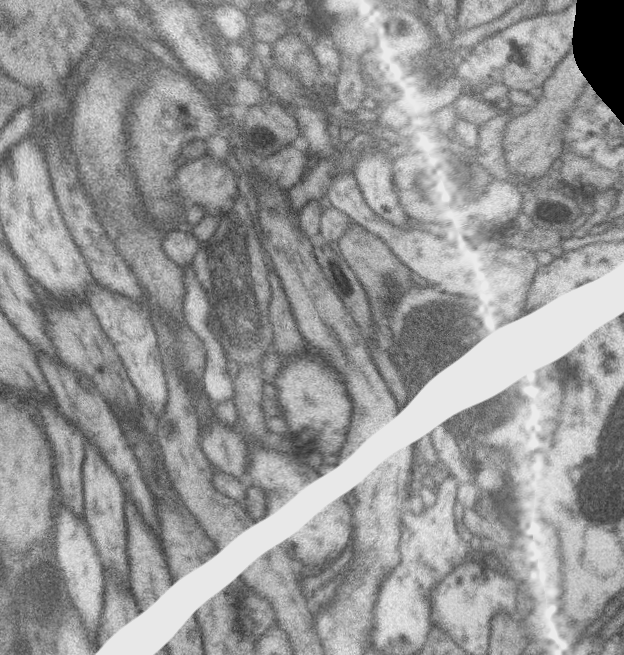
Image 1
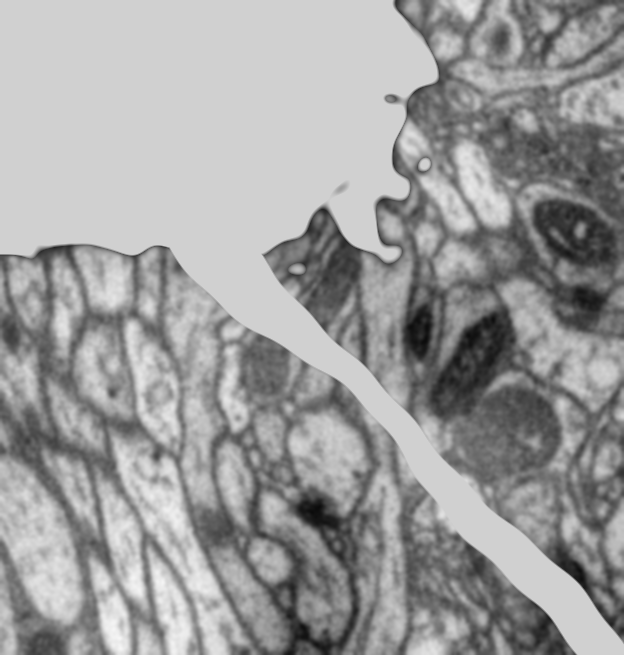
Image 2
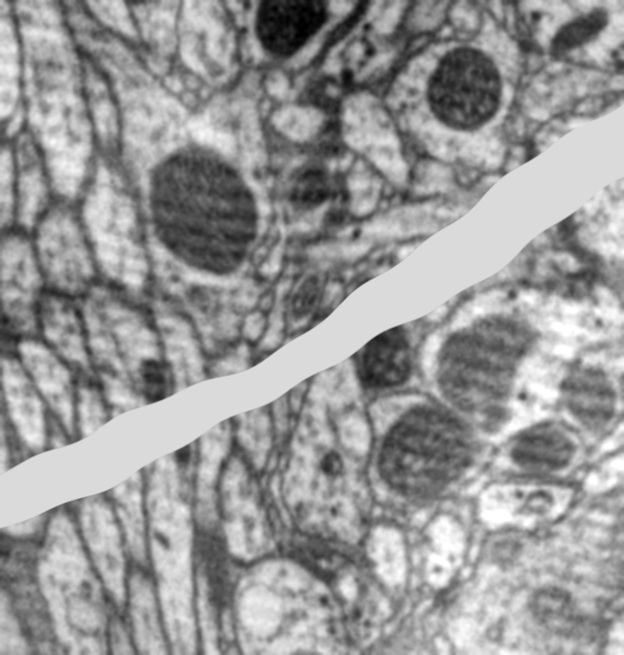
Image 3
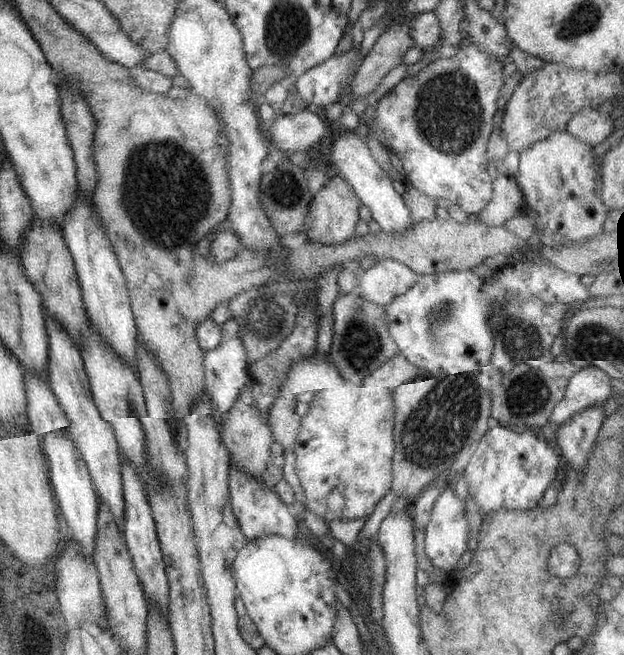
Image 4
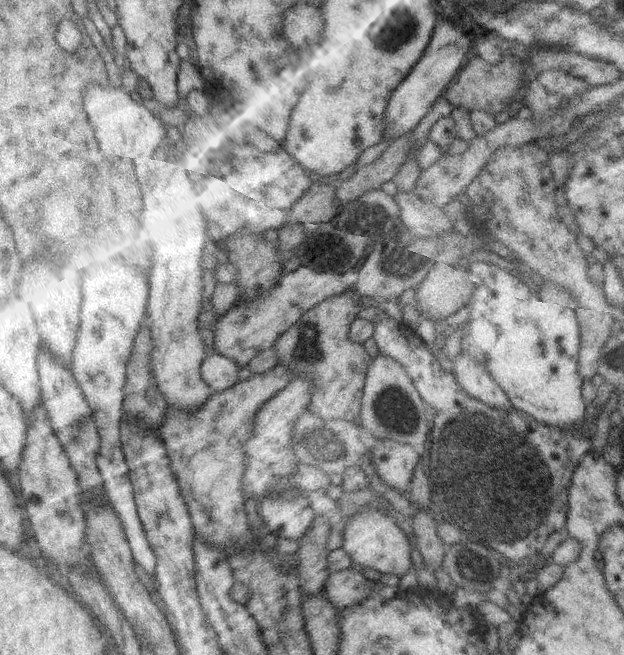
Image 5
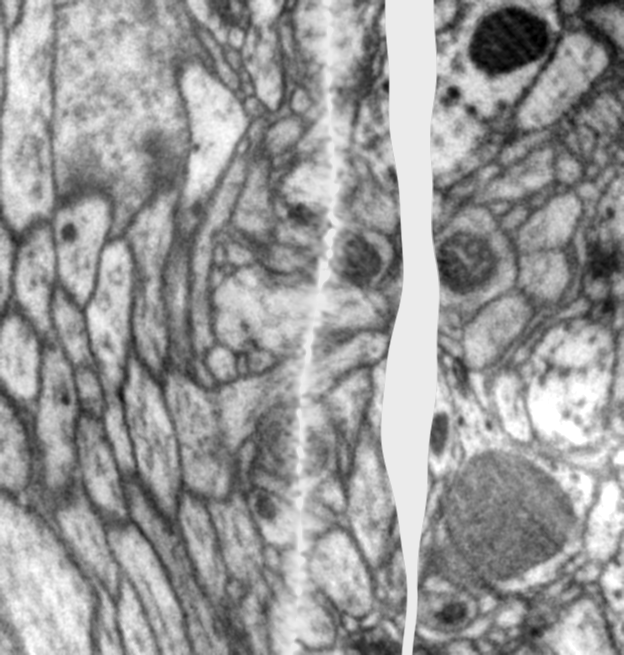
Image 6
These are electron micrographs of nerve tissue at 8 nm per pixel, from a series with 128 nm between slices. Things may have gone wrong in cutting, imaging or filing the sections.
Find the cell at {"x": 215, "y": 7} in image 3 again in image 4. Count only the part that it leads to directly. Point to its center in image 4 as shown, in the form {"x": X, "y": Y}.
{"x": 209, "y": 46}

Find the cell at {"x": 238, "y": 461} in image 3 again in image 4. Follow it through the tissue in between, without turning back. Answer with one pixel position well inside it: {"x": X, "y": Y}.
{"x": 259, "y": 512}

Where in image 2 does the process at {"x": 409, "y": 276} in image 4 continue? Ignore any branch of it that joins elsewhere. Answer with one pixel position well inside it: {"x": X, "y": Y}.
{"x": 427, "y": 235}

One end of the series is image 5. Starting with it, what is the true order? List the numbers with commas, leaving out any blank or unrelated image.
5, 6, 1, 2, 4, 3

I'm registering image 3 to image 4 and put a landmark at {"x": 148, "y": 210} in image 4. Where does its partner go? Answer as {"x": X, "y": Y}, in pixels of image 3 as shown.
{"x": 190, "y": 240}

